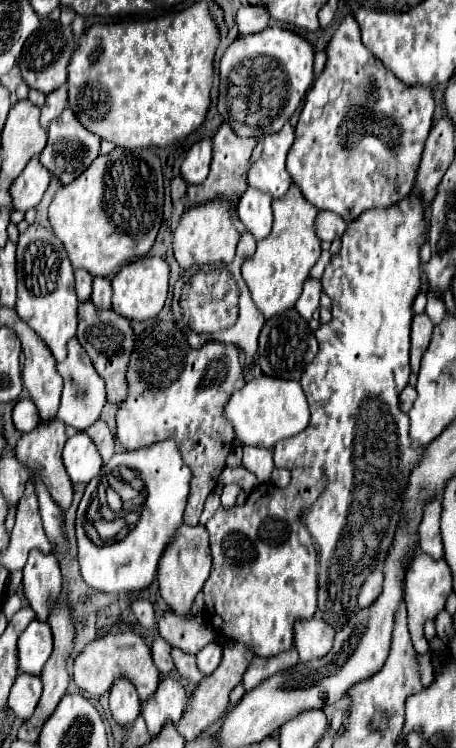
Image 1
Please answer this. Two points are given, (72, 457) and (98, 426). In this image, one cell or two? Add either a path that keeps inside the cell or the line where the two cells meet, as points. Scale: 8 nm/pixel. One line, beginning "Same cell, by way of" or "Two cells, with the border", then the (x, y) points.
Two cells, with the border (84, 432), (93, 440), (93, 443), (95, 443), (95, 445), (97, 446), (97, 451), (99, 452), (99, 455), (101, 456), (102, 462), (104, 464)

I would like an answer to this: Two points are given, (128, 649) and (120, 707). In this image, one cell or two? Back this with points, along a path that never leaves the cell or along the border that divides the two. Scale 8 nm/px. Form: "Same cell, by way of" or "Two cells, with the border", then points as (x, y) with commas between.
Two cells, with the border (109, 692), (114, 680), (117, 680), (120, 676), (125, 676), (135, 686), (140, 704), (142, 704)

